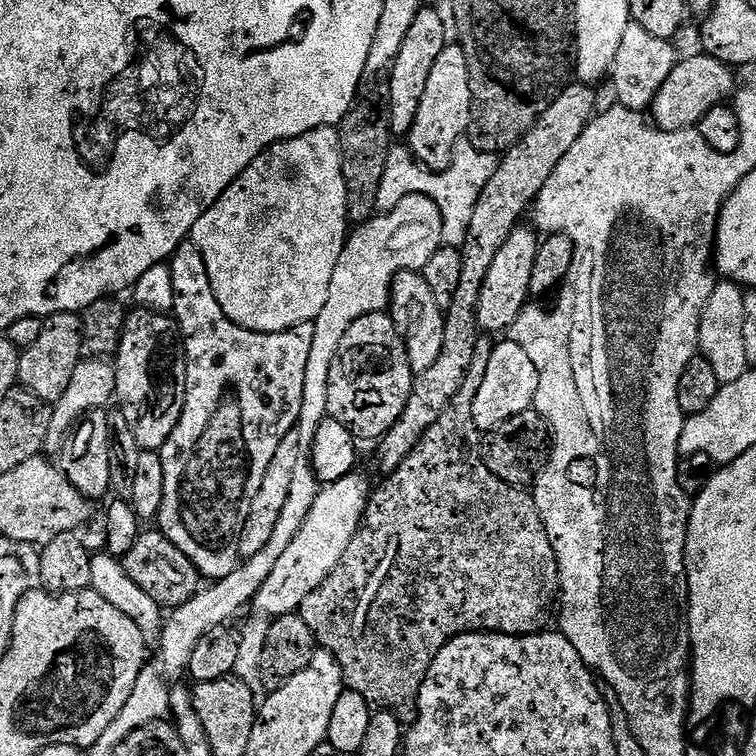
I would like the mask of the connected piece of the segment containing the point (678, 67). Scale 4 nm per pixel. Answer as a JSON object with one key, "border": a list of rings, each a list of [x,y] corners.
{"border":[[[707,54],[700,56],[688,56],[681,59],[670,70],[670,78],[662,82],[662,90],[654,98],[650,109],[651,119],[657,128],[664,132],[673,132],[683,128],[696,128],[700,119],[711,108],[719,108],[725,103],[724,100],[733,95],[737,87],[737,77],[732,77],[733,69],[727,64],[718,62],[714,57]]]}

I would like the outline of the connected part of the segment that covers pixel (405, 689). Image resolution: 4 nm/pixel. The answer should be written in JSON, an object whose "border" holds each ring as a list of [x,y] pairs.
{"border":[[[453,403],[445,410],[442,418],[426,430],[426,434],[418,444],[387,477],[388,480],[380,489],[371,493],[368,509],[364,511],[364,521],[350,538],[350,546],[346,546],[346,554],[342,554],[342,562],[330,570],[330,574],[302,602],[298,615],[304,619],[306,626],[316,635],[316,643],[323,651],[330,653],[344,672],[344,686],[347,691],[362,694],[368,703],[380,710],[393,712],[400,717],[401,725],[411,726],[416,720],[416,699],[420,697],[422,682],[426,678],[428,668],[434,658],[446,647],[455,636],[465,636],[468,632],[500,632],[504,636],[535,636],[549,627],[548,615],[553,615],[554,605],[560,592],[560,567],[554,554],[554,546],[546,534],[546,526],[540,517],[536,505],[536,497],[531,491],[515,488],[513,484],[502,482],[482,462],[480,457],[480,441],[482,433],[472,417],[471,403]]]}

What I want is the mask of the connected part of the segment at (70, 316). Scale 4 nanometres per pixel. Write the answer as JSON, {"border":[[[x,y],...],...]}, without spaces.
{"border":[[[59,312],[47,317],[42,326],[42,335],[31,346],[20,353],[19,383],[28,388],[38,398],[56,405],[70,384],[74,370],[84,356],[84,321],[77,313]]]}

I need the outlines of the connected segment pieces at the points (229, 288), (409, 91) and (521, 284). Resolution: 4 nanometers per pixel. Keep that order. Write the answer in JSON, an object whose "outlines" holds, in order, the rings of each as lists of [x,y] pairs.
{"outlines":[[[[335,127],[315,128],[293,140],[283,140],[280,144],[272,144],[222,195],[198,218],[192,227],[191,243],[198,246],[202,254],[202,262],[206,262],[206,274],[210,274],[210,286],[214,286],[214,298],[218,298],[218,306],[238,326],[255,332],[285,332],[299,324],[311,324],[322,314],[322,306],[326,306],[326,294],[330,294],[330,278],[334,278],[334,266],[338,266],[338,258],[342,254],[344,244],[350,235],[348,219],[348,191],[346,178],[342,178],[342,158],[340,157],[340,134]]],[[[421,7],[418,18],[410,25],[406,39],[402,41],[402,50],[398,50],[398,58],[392,64],[387,77],[386,99],[390,110],[392,131],[397,137],[407,137],[414,126],[414,118],[418,118],[418,106],[422,106],[422,94],[426,94],[426,86],[430,82],[430,70],[434,70],[434,58],[442,54],[448,45],[445,27],[435,7]]],[[[517,226],[510,234],[510,238],[506,238],[506,243],[503,244],[502,250],[498,250],[490,266],[490,274],[486,274],[486,282],[482,282],[482,294],[478,298],[476,311],[476,322],[481,333],[507,333],[512,323],[520,317],[525,304],[529,303],[530,278],[534,274],[534,260],[542,240],[531,227],[530,229],[524,227]]]]}

